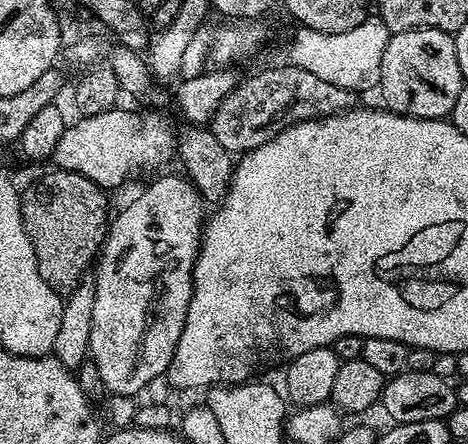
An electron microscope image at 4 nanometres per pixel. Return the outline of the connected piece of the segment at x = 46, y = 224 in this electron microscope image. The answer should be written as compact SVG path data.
M53 168L52 173L44 173L37 181L32 181L28 186L23 186L20 193L20 210L22 223L26 227L26 235L34 247L34 255L38 263L38 275L50 283L55 293L67 295L78 287L80 281L85 280L84 273L93 268L98 254L103 246L104 237L108 234L110 212L108 213L109 194L101 189L86 175L78 175L74 171Z

